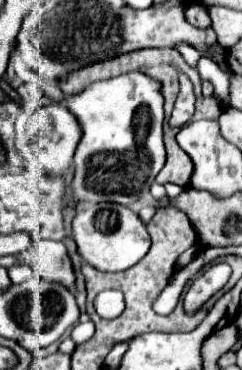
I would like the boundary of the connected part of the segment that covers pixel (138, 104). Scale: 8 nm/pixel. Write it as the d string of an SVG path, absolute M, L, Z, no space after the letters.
M129 72L129 74L121 74L121 76L115 76L111 80L99 80L99 82L93 82L89 84L83 92L79 94L71 94L71 96L65 96L65 106L71 114L75 114L75 118L79 120L81 124L81 140L79 140L79 146L75 150L75 174L73 174L73 180L71 180L71 192L73 192L73 198L77 202L115 202L115 204L123 204L123 206L131 206L133 202L141 200L141 196L149 190L149 186L153 184L155 176L159 174L159 170L163 168L165 164L165 146L163 146L163 96L159 92L161 84L147 78L145 74L141 72Z

